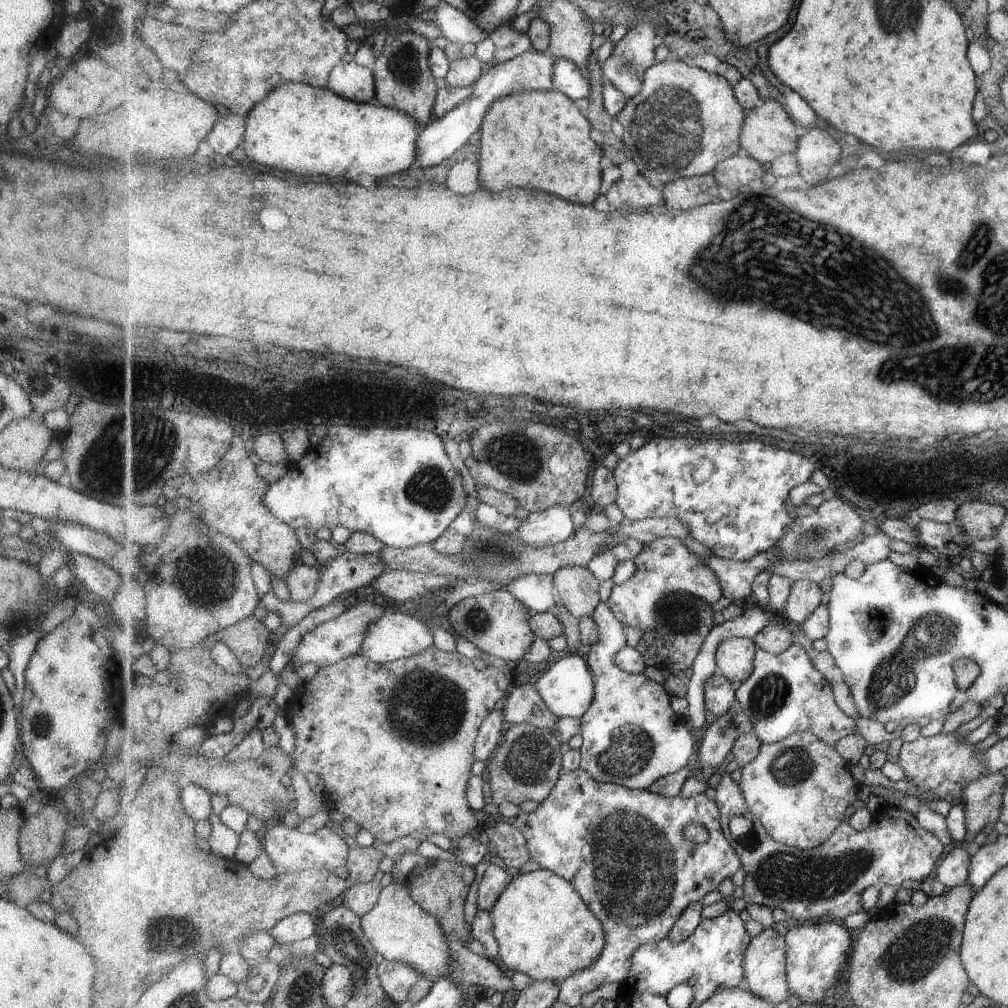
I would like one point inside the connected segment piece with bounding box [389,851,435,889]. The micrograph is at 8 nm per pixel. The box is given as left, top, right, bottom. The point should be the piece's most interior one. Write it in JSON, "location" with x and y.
{"location":[406,869]}

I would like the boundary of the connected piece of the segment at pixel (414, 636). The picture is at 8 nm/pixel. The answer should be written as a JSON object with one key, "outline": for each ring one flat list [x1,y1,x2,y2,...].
{"outline":[[390,610,383,618,375,620,369,626,363,648,359,650,358,654,373,660,373,662,385,664,403,660,403,658,411,658,415,654,424,653,425,650,429,650,431,647,435,647,435,638,433,638,433,632,429,630,426,622,417,620,417,618,409,616,409,614]]}

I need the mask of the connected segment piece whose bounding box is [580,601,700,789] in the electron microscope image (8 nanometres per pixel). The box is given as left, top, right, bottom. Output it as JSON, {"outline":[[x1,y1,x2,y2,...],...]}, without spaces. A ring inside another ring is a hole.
{"outline":[[599,602,599,606,597,606,597,610,593,612,593,616,590,616,595,620,595,624,599,626,599,642,595,644,595,646,591,646,586,649,588,655,588,661,592,668,593,676,596,679,596,697,593,700,593,706,587,710,587,714,580,718,580,730,583,738,582,746,580,747,582,752,582,762,580,768,583,770,587,770,589,774,593,776,597,780,597,782,611,782,617,783,618,785,627,786,631,789,648,789,655,784,655,782,659,781,660,778,664,776,677,773,679,770,685,769,685,766,691,762,691,759,694,759,695,756,693,754,697,752,695,746,695,742,699,742,700,739,697,737,694,730,691,728,687,728,687,724,685,724,685,718,681,716,677,716,675,712,673,712,673,708,671,708,671,695,668,693,668,690,661,683,657,683,651,678,648,678,644,674,633,674,629,671,621,670,621,667,617,664,616,656,619,650,623,650,625,646,627,646,627,638,625,638,625,630,623,630,623,623,620,619,615,616,613,610,609,606,608,602]]}

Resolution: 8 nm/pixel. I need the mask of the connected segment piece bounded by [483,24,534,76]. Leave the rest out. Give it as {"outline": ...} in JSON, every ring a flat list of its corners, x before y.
{"outline":[[509,24,491,30,489,37,496,46,496,54,491,64,484,64,483,76,496,64,513,60,513,58,517,58,520,54,534,50,531,36,527,32,521,33,519,30,515,30]]}

